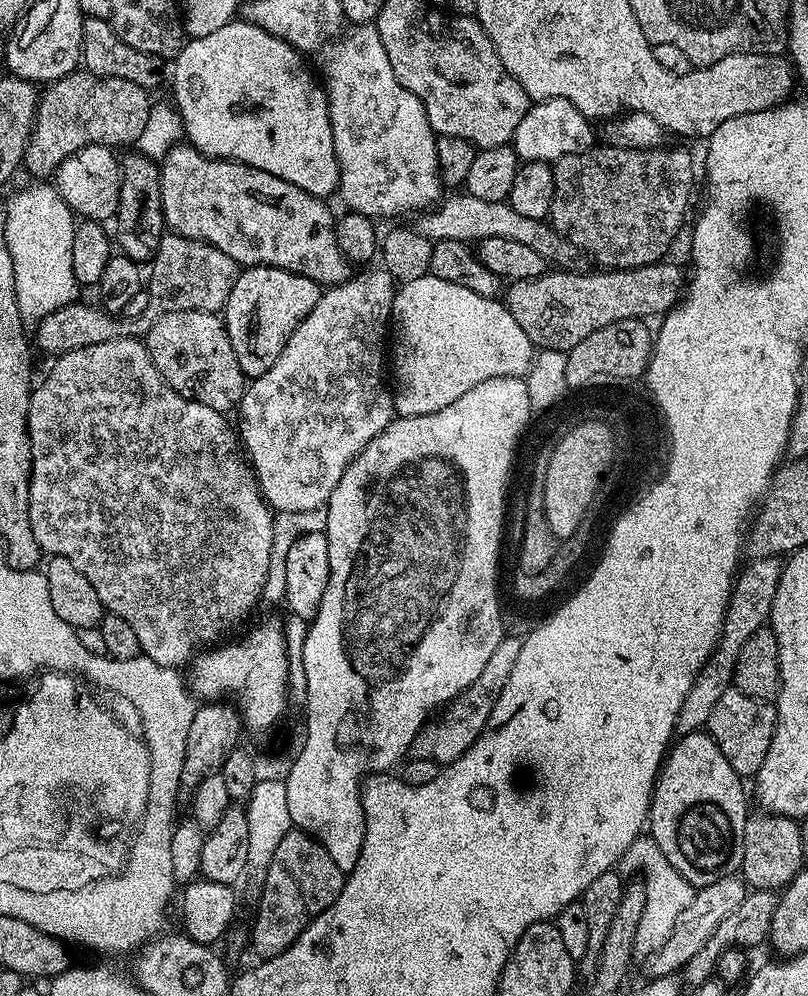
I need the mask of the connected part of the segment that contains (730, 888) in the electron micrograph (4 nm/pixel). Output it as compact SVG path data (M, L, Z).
M733 874L726 878L718 878L718 882L710 882L710 886L702 886L696 889L694 898L682 914L678 914L678 922L674 922L674 930L670 930L670 938L662 942L662 946L656 952L643 957L645 977L648 980L657 980L663 976L671 976L679 973L710 942L710 934L718 930L718 926L747 898L749 889L739 875Z

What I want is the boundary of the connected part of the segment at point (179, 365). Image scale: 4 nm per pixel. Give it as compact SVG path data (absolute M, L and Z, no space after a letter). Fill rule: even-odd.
M165 312L153 319L146 337L148 353L162 378L178 394L228 414L244 396L246 377L238 366L223 319L214 312Z

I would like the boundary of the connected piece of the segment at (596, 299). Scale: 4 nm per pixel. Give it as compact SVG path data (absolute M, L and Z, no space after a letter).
M668 263L647 264L644 268L596 270L600 272L592 272L589 276L583 276L580 270L548 270L538 278L511 281L502 300L514 322L526 330L532 345L540 350L549 348L567 354L574 346L578 346L578 342L582 342L582 338L586 338L586 334L594 334L594 330L602 330L602 326L610 326L610 322L644 320L648 316L659 317L671 312L682 299L686 276L680 273L678 265Z

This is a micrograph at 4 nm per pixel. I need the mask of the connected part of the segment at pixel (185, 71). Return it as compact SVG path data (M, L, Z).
M236 18L222 26L221 29L215 30L212 34L189 39L185 43L183 50L176 55L171 68L172 88L176 91L174 107L180 113L180 121L184 124L184 136L187 143L197 148L201 154L210 156L213 160L236 160L239 164L257 168L266 174L274 174L274 178L282 178L302 190L306 190L306 194L310 194L311 196L328 198L331 192L333 195L339 189L340 163L338 162L334 148L334 130L330 122L328 94L324 90L323 83L317 79L313 69L306 63L305 57L301 56L294 46L290 46L282 38L266 30L262 30L257 24L249 24L243 18Z

